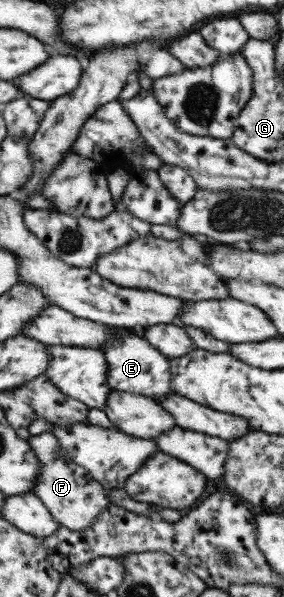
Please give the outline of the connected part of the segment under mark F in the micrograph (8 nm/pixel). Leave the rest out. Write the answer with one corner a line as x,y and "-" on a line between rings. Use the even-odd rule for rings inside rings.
44,432
38,436
31,436
28,442
36,457
40,459
40,474
33,492
35,496
48,507
54,520
64,528
72,532
90,528
102,510
111,504
108,490
94,480
84,467
72,462
66,456
59,455
60,444
54,434

